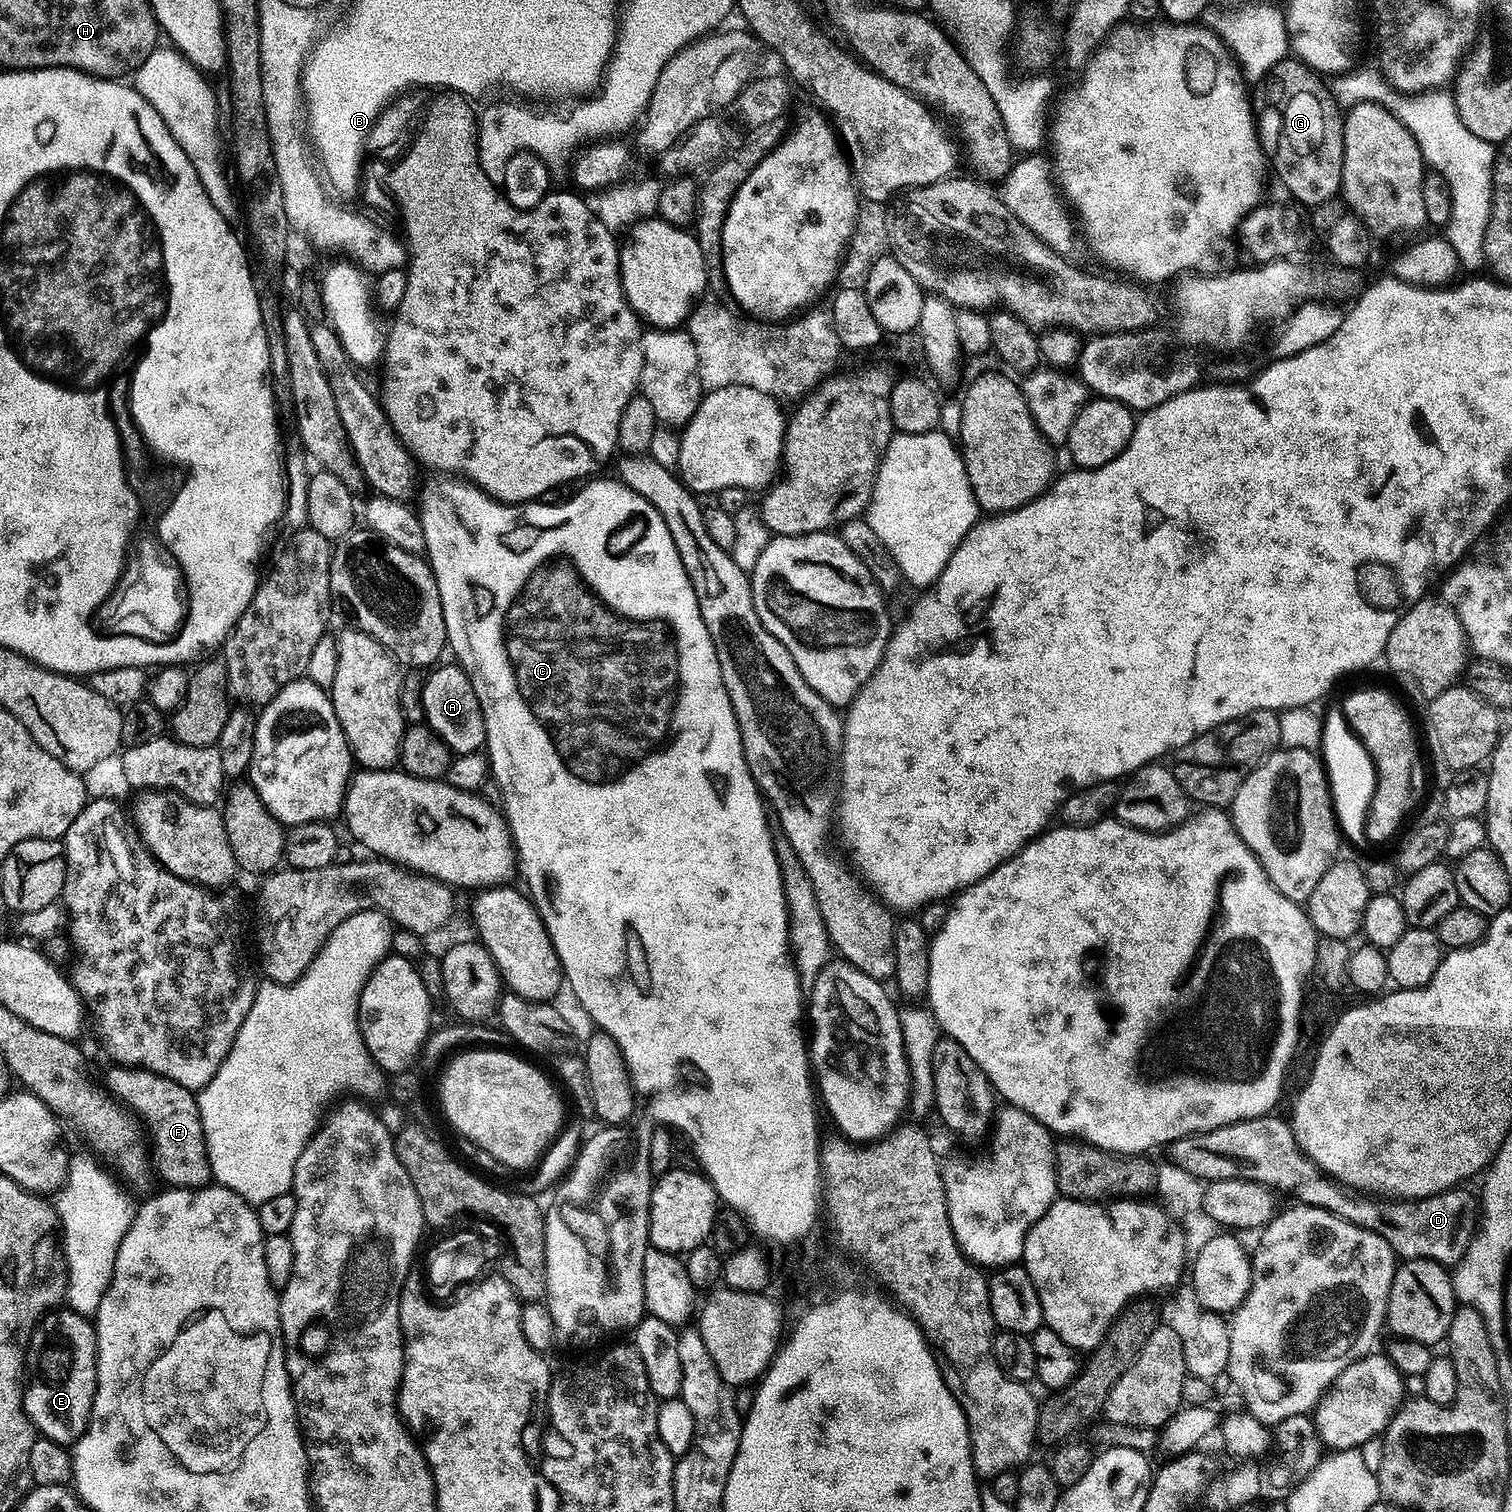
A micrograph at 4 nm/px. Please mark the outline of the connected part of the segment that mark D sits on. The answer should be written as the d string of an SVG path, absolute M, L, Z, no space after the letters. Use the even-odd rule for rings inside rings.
M1276 1114L1250 1118L1242 1122L1234 1122L1222 1126L1218 1130L1199 1132L1197 1136L1187 1136L1167 1145L1167 1159L1171 1163L1186 1170L1201 1182L1209 1180L1249 1180L1263 1184L1269 1190L1293 1192L1295 1199L1302 1204L1309 1204L1315 1208L1326 1210L1338 1218L1350 1221L1354 1226L1362 1226L1366 1230L1376 1232L1392 1247L1397 1257L1404 1260L1433 1260L1445 1266L1459 1265L1464 1259L1464 1252L1475 1236L1478 1227L1478 1200L1475 1195L1463 1192L1463 1187L1448 1188L1433 1196L1421 1196L1418 1200L1392 1200L1379 1202L1370 1198L1361 1198L1356 1194L1349 1194L1343 1187L1325 1176L1312 1160L1301 1152L1296 1145L1292 1133L1292 1125L1287 1119L1279 1120Z

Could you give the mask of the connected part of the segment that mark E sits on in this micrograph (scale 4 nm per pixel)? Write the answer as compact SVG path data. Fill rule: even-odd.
M67 1306L49 1312L32 1331L28 1360L30 1375L26 1380L25 1408L37 1433L46 1440L65 1446L75 1445L88 1428L96 1393L96 1330L93 1321Z

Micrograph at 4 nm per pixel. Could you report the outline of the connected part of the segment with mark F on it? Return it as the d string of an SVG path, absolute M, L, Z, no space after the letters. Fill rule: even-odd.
M112 1066L106 1084L114 1096L142 1119L150 1135L155 1173L157 1170L168 1188L206 1188L213 1183L197 1093L178 1086L178 1082L170 1082L170 1078L123 1066Z

